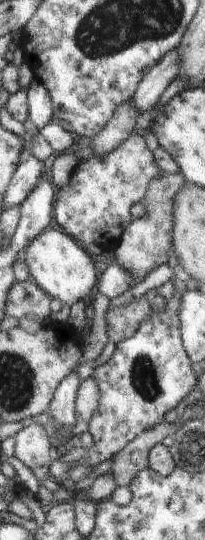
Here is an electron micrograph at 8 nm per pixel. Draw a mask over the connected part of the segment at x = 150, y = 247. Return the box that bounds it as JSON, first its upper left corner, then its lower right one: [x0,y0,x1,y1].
[114,173,187,282]

